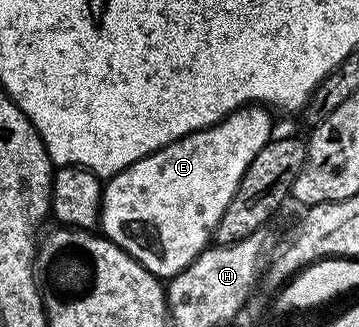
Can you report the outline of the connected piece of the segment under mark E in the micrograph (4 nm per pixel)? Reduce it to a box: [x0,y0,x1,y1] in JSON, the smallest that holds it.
[98,105,272,279]

